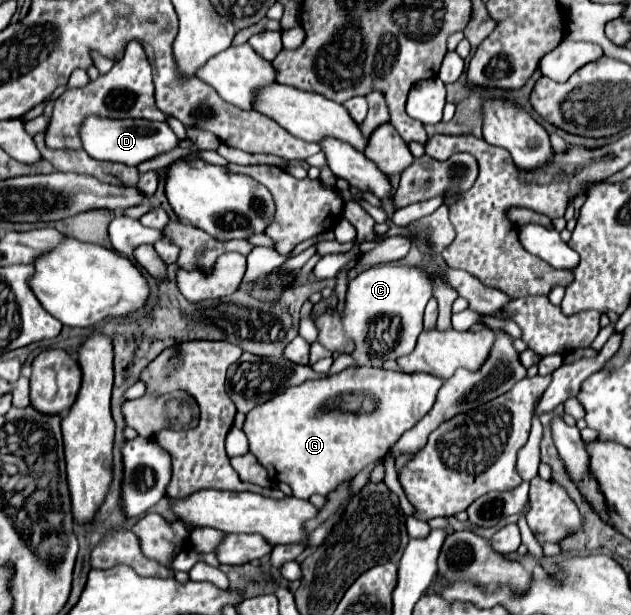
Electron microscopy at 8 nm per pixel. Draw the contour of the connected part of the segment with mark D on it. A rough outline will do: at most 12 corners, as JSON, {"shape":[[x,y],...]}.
{"shape":[[89,116],[83,150],[137,166],[179,146],[167,122]]}

